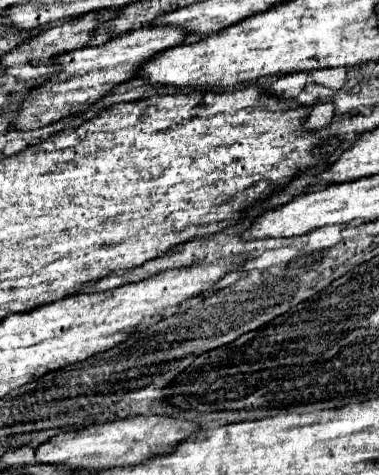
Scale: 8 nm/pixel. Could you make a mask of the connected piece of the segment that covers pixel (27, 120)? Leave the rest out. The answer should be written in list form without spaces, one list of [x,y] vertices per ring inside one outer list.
[[[146,25],[146,27],[140,27],[136,31],[124,33],[120,37],[112,37],[106,41],[106,45],[84,47],[84,49],[70,51],[70,53],[56,57],[54,65],[62,67],[56,73],[58,77],[54,75],[54,79],[46,81],[46,85],[32,91],[32,95],[26,99],[26,107],[20,111],[20,115],[16,119],[18,129],[20,131],[38,129],[38,127],[56,123],[64,117],[88,111],[96,101],[110,95],[110,91],[114,87],[138,77],[140,67],[144,63],[148,63],[148,59],[152,59],[160,51],[166,51],[166,49],[172,49],[176,45],[186,43],[186,39],[188,39],[188,31],[184,31],[184,27]]]

